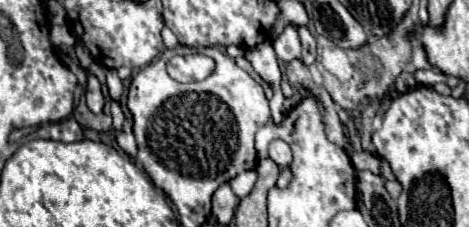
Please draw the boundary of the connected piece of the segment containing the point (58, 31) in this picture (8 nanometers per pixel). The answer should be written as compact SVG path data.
M52 27L50 41L54 43L54 47L58 47L58 45L68 45L70 47L70 43L76 43L76 37L72 35L72 31L68 27Z

